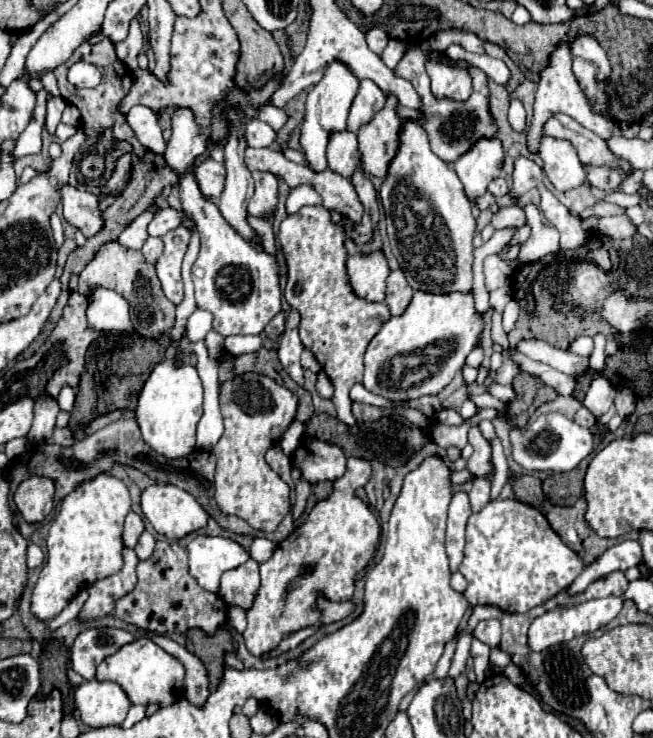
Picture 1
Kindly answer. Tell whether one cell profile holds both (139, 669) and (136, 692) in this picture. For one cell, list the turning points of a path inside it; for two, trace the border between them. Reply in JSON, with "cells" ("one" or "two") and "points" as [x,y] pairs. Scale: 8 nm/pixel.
{"cells":"one","points":[[138,681]]}

